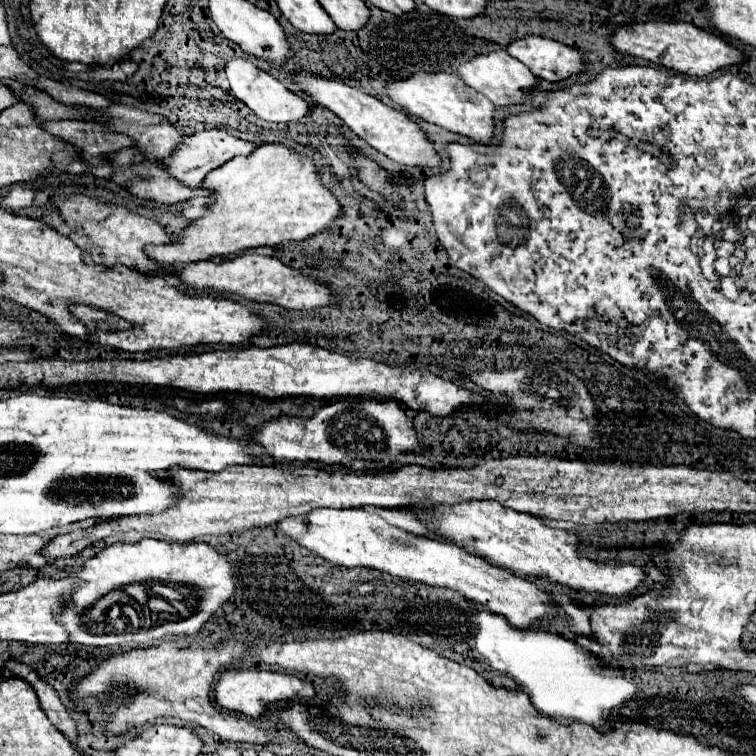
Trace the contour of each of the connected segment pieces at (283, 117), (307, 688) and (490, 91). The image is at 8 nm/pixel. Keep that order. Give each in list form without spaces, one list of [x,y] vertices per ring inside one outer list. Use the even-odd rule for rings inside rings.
[[[241,57],[229,59],[227,65],[225,65],[225,73],[227,73],[227,79],[231,83],[233,95],[239,101],[243,101],[263,121],[271,121],[271,123],[299,121],[309,111],[309,103],[307,103],[305,97],[289,91],[281,81],[277,81],[269,73],[257,69],[249,59],[241,59]]]
[[[259,667],[253,669],[239,669],[239,671],[225,671],[215,687],[215,699],[219,707],[229,711],[239,711],[247,717],[259,717],[269,703],[293,703],[293,701],[309,701],[315,697],[311,683],[301,681],[289,673],[265,671]]]
[[[491,51],[485,55],[475,55],[473,59],[461,63],[457,69],[457,75],[475,91],[483,93],[487,99],[491,99],[495,105],[513,105],[513,103],[523,103],[525,93],[535,87],[537,77],[517,59],[507,55],[507,51]]]

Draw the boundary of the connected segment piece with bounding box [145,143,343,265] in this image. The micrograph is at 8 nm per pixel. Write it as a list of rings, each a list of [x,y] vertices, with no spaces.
[[[265,143],[257,147],[251,155],[247,157],[233,157],[225,165],[217,167],[211,171],[203,187],[215,189],[215,203],[211,205],[211,213],[193,221],[181,239],[173,245],[159,245],[159,247],[147,247],[145,253],[163,263],[163,265],[181,265],[181,263],[191,263],[191,261],[205,261],[213,257],[227,257],[233,253],[243,253],[255,247],[277,247],[283,241],[305,241],[313,235],[323,233],[329,229],[335,219],[343,215],[343,209],[337,201],[337,197],[321,183],[317,165],[313,159],[299,155],[295,149],[283,145],[283,143]]]

